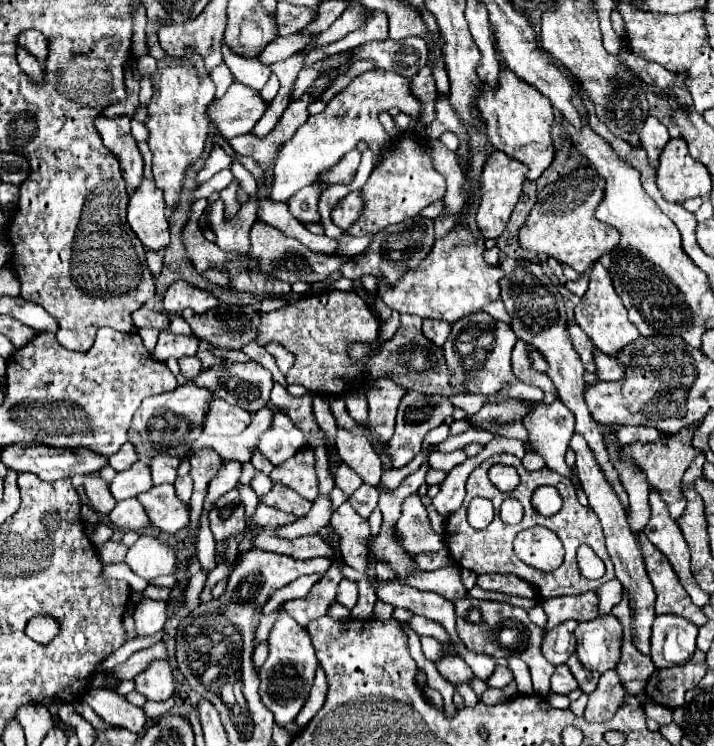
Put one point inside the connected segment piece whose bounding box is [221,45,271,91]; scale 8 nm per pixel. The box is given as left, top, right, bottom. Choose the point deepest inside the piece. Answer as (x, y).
(249, 72)

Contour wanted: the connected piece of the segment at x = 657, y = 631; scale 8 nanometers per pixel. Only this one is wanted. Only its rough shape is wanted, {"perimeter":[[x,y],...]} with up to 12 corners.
{"perimeter":[[679,615],[653,623],[651,661],[683,665],[695,651],[697,625]]}

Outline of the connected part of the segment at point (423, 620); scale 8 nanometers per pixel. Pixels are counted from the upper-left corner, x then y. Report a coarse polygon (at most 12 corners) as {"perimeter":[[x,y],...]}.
{"perimeter":[[427,617],[407,621],[417,635],[449,641],[447,631]]}

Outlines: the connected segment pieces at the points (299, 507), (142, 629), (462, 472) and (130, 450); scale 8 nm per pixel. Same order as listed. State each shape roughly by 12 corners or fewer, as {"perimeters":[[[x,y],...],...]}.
{"perimeters":[[[273,485],[261,503],[305,517],[311,501],[295,491]],[[141,597],[137,635],[155,635],[167,621],[167,601]],[[483,451],[453,467],[433,499],[441,515],[459,509],[467,475],[483,463]],[[125,443],[115,455],[109,465],[115,471],[125,471],[139,461],[135,445]]]}

